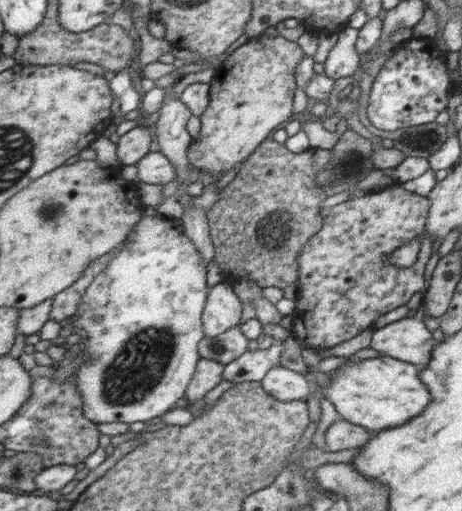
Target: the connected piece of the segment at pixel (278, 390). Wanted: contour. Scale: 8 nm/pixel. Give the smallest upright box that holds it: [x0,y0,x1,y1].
[260,366,310,401]

